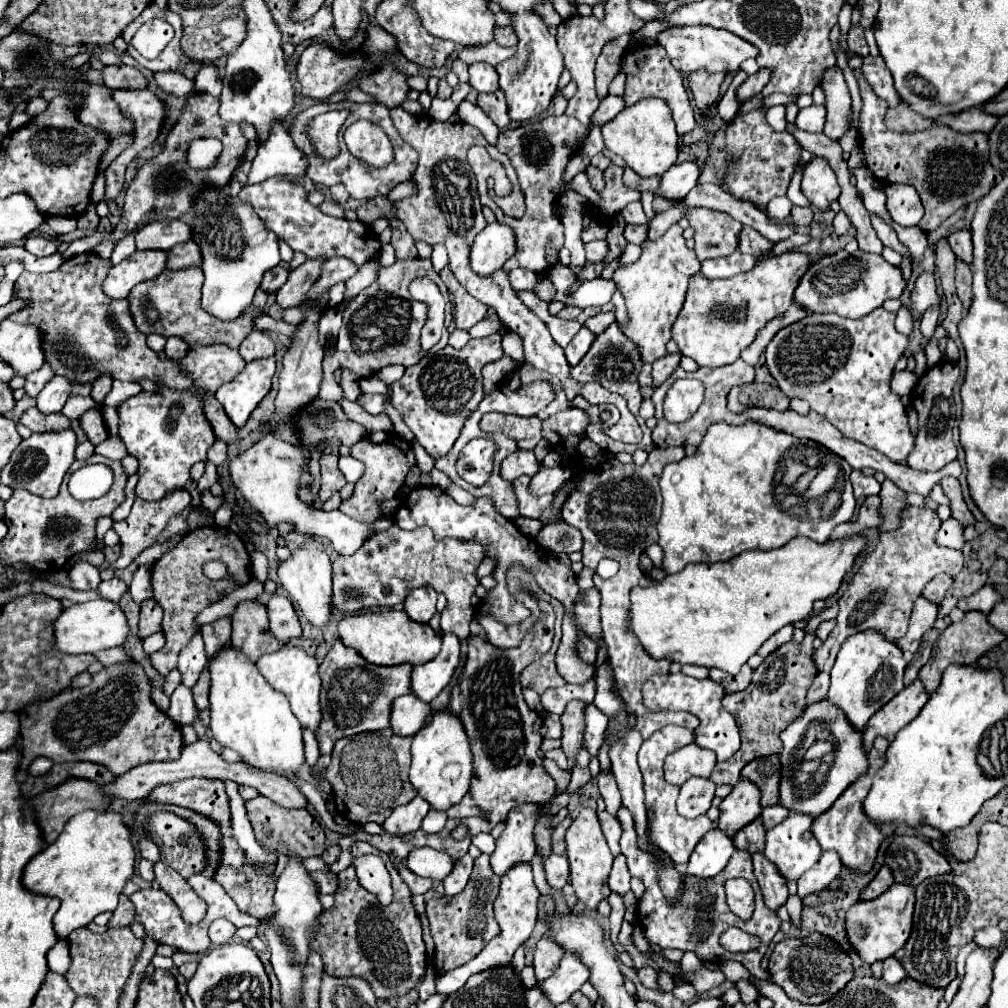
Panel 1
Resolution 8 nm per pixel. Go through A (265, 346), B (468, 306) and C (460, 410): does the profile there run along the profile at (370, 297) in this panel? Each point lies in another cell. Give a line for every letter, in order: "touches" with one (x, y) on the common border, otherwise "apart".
A: apart
B: touches (443, 282)
C: touches (438, 350)

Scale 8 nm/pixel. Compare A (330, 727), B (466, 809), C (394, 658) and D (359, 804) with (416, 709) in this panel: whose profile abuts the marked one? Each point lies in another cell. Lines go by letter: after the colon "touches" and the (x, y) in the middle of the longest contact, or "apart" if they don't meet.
A: touches (391, 706)
B: apart
C: apart
D: touches (398, 735)

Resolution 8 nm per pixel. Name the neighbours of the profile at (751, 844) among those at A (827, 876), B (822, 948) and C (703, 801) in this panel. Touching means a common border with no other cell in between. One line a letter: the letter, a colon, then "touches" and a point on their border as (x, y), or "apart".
A: apart
B: apart
C: apart

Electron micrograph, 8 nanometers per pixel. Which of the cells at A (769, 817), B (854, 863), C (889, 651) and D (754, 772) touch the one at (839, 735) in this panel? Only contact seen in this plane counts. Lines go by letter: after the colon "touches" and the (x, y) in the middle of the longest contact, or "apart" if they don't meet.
A: touches (783, 806)
B: touches (846, 788)
C: touches (843, 714)
D: touches (779, 779)

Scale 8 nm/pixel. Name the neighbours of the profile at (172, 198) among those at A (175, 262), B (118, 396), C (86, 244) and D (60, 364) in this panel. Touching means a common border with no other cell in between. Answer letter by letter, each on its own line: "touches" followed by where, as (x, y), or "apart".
A: apart
B: apart
C: touches (99, 241)
D: touches (100, 256)

